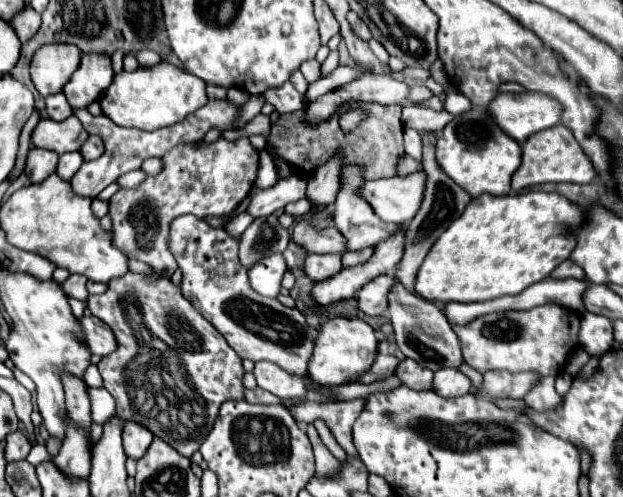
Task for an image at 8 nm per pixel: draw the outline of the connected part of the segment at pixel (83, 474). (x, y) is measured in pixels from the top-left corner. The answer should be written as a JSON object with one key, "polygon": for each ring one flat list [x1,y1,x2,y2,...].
{"polygon":[[67,419,69,423,69,439,65,439,65,443,61,445,59,455,53,459,55,467,73,477,73,479,87,479,89,477,89,443,83,431,77,431,77,427,73,427,73,421]]}

